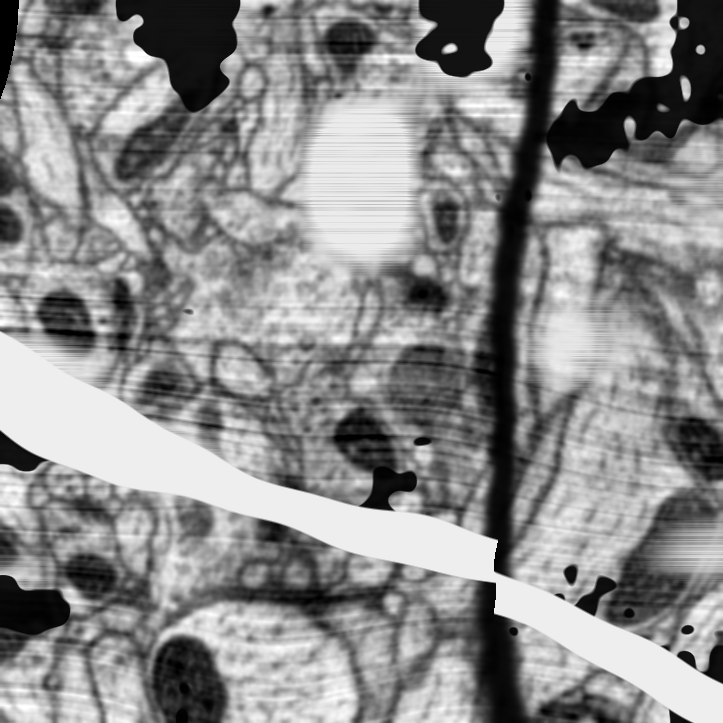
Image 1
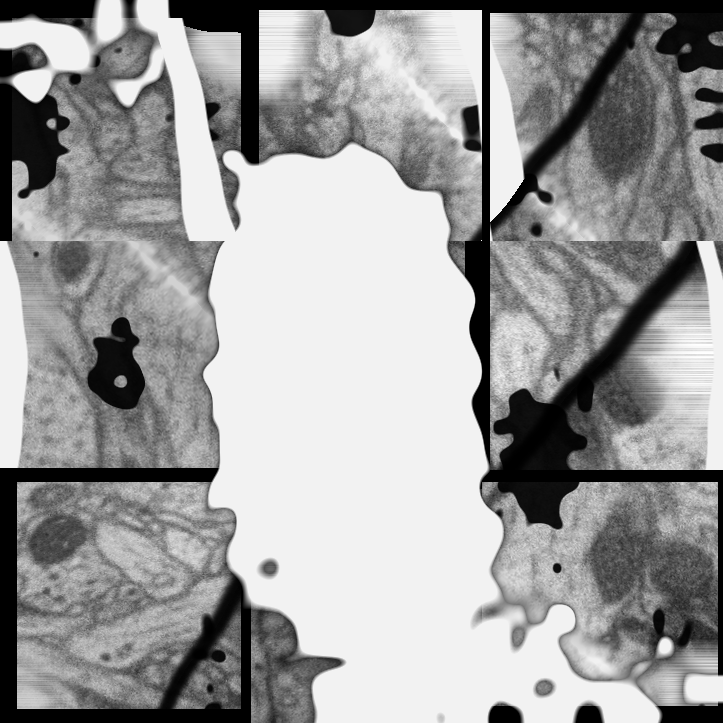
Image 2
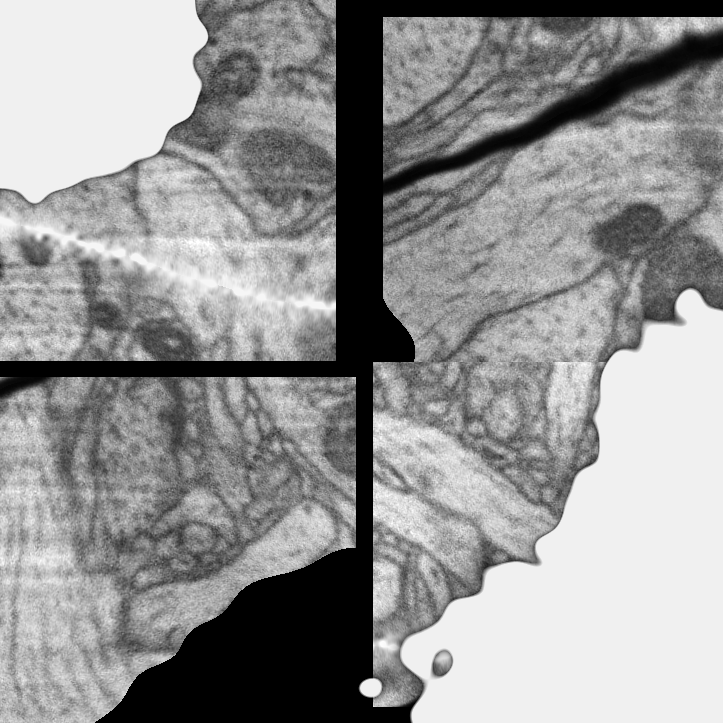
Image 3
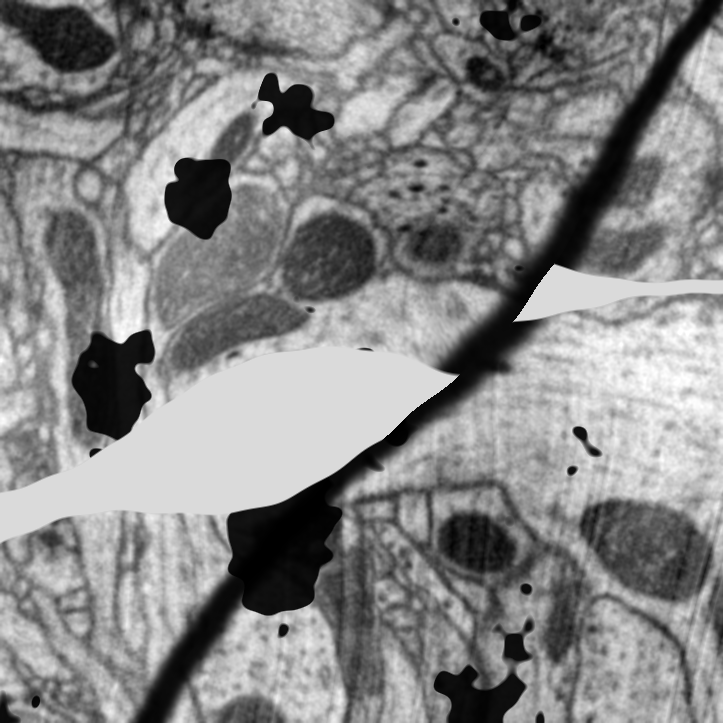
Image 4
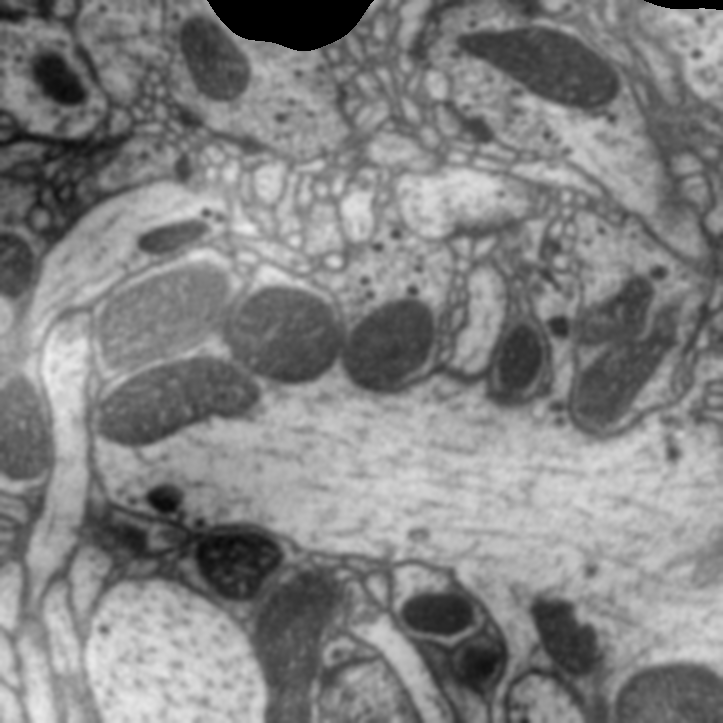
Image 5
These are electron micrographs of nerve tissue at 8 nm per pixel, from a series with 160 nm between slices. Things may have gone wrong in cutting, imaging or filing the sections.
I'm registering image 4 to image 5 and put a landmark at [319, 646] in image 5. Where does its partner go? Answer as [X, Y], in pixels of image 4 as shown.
[375, 594]

